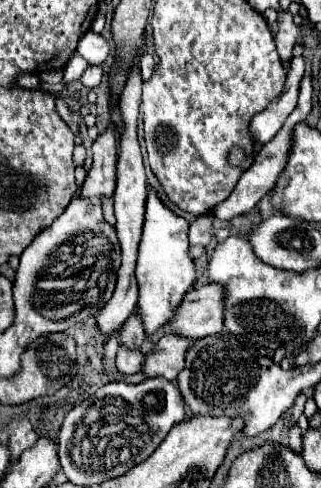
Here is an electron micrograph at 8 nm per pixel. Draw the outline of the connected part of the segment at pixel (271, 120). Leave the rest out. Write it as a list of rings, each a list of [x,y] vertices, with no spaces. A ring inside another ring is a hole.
[[[295,56],[291,60],[291,70],[285,82],[283,92],[263,110],[259,112],[249,126],[249,134],[251,140],[255,142],[255,146],[263,146],[267,142],[271,142],[271,138],[275,138],[275,134],[283,128],[283,122],[287,120],[287,116],[293,112],[295,104],[297,104],[297,90],[299,90],[299,82],[303,78],[303,58]]]

